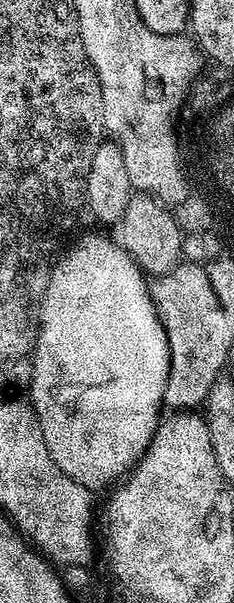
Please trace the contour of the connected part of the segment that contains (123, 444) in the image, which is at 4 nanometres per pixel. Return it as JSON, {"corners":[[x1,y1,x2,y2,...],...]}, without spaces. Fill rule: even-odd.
{"corners":[[102,232,98,238,80,242,79,246,72,249,68,266,74,266,74,272,78,272,76,276,82,276,82,282,86,280,88,272,92,280,96,278,96,304,92,302,92,312,86,312,86,306,82,306,82,310,76,310,70,304,66,304,62,310,62,306,56,308,46,302,50,298,44,298,43,323,36,331,36,345,30,355,30,377,26,393,44,437,46,452,50,452,50,460,62,468,67,478,82,484,88,490,107,491,139,462,161,421,160,410,162,411,164,388,168,379,168,341,160,318,156,315,156,305,152,303,145,275,130,255,121,246,117,246,107,233],[78,330,80,358,60,358,58,344,64,346,62,352,66,350,66,344,68,350,74,350]]}

